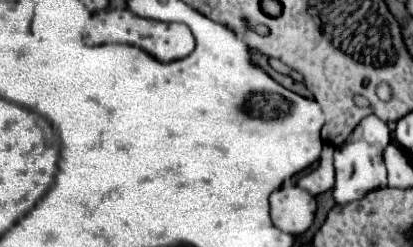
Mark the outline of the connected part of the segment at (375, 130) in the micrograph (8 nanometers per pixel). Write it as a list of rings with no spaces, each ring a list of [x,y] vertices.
[[[369,115],[353,129],[353,133],[347,137],[347,141],[343,145],[335,148],[335,184],[333,187],[335,205],[345,205],[345,203],[357,201],[363,195],[367,195],[369,191],[387,185],[387,171],[385,171],[385,163],[383,163],[383,151],[389,143],[391,143],[389,127],[379,117]]]

